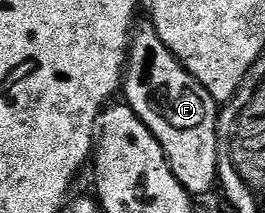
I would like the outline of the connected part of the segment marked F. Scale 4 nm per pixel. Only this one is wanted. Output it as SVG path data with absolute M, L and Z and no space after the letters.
M146 23L133 34L124 74L125 104L152 131L170 160L176 179L191 195L206 193L218 181L219 102L208 95L195 79L164 47L153 24Z

